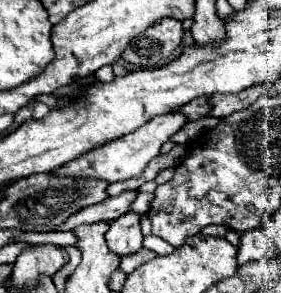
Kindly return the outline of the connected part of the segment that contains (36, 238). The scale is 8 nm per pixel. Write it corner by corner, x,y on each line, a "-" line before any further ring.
72,231
68,232
27,232
27,234
21,234
21,238
17,240
25,240
29,244
55,244
55,245
75,245
77,238

